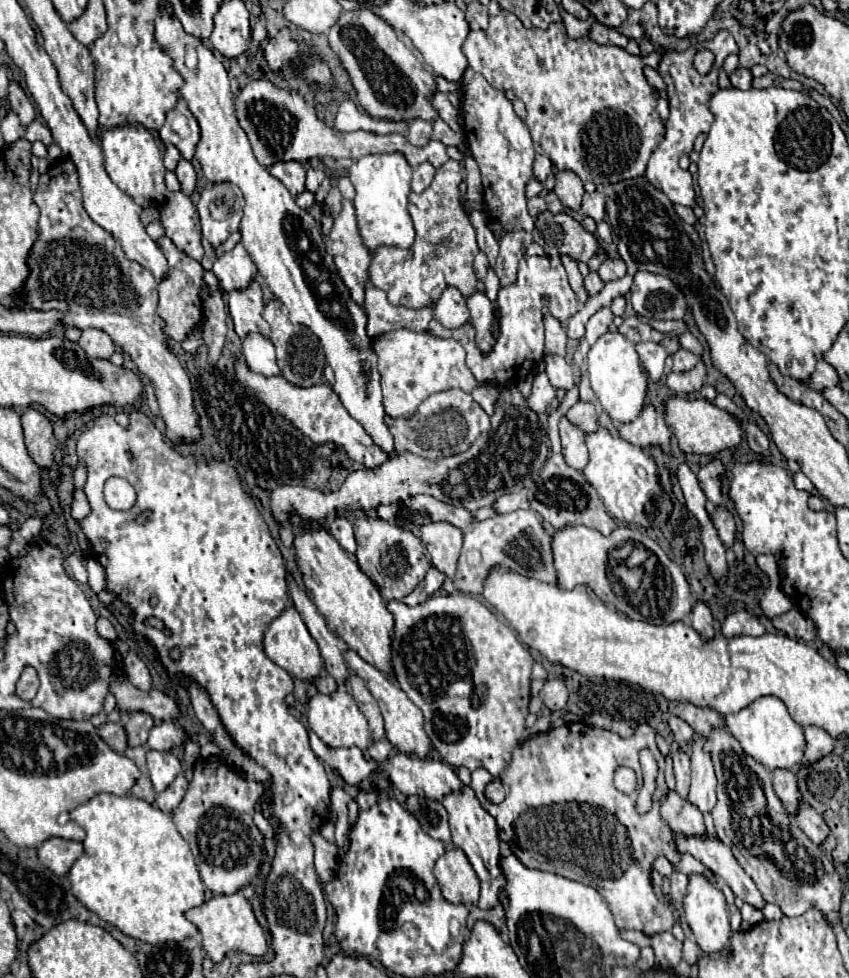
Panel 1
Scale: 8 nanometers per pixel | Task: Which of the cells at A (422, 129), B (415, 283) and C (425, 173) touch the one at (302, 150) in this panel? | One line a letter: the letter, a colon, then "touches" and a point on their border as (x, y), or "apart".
A: touches (414, 145)
B: touches (443, 164)
C: touches (425, 162)

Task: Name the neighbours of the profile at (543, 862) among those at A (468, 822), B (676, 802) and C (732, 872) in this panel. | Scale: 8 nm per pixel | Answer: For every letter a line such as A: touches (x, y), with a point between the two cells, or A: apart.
A: touches (487, 811)
B: touches (663, 818)
C: touches (677, 846)

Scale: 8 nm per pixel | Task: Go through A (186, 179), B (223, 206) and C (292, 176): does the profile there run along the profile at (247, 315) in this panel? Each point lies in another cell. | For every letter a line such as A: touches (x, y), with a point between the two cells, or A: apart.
A: apart
B: apart
C: apart

